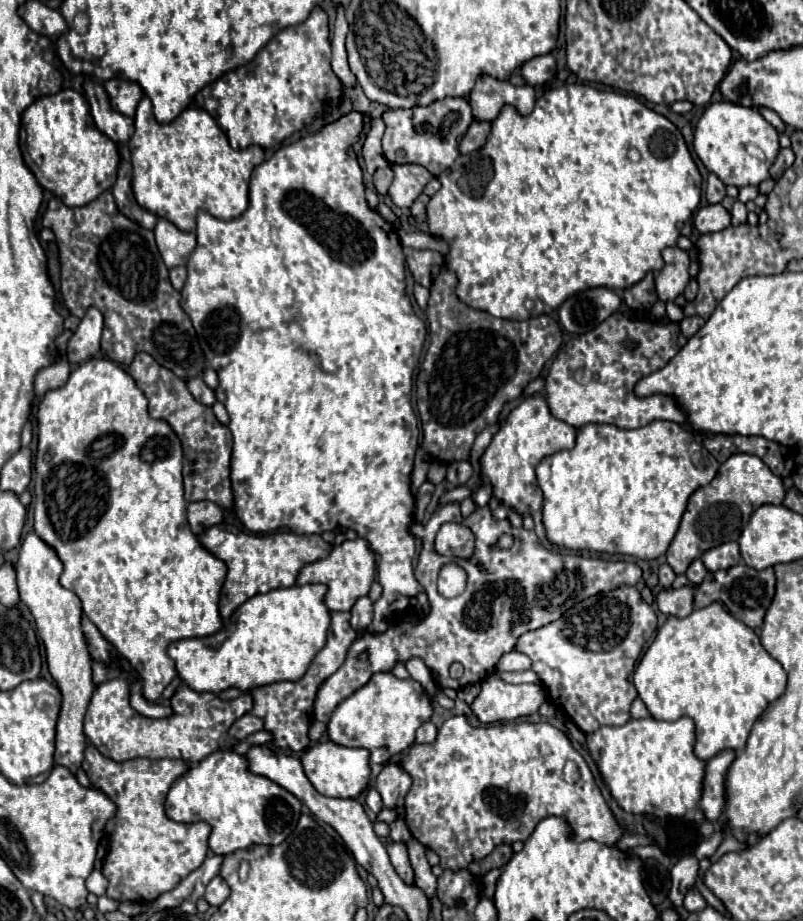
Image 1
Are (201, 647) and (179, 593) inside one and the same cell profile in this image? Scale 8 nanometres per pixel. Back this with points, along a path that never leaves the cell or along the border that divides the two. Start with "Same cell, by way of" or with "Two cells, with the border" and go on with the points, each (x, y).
Two cells, with the border (177, 675), (175, 663), (167, 654), (167, 648), (177, 640), (211, 636), (211, 634), (215, 634), (215, 632), (222, 628), (223, 622)

